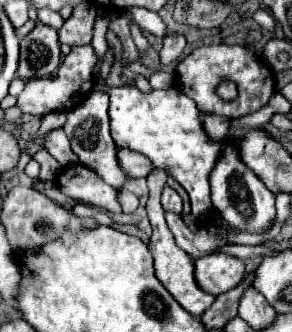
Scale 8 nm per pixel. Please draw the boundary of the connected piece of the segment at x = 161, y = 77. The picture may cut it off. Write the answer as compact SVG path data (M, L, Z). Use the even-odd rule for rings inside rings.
M155 72L149 78L151 88L169 88L173 84L173 80L175 80L175 76L169 74L169 72Z

